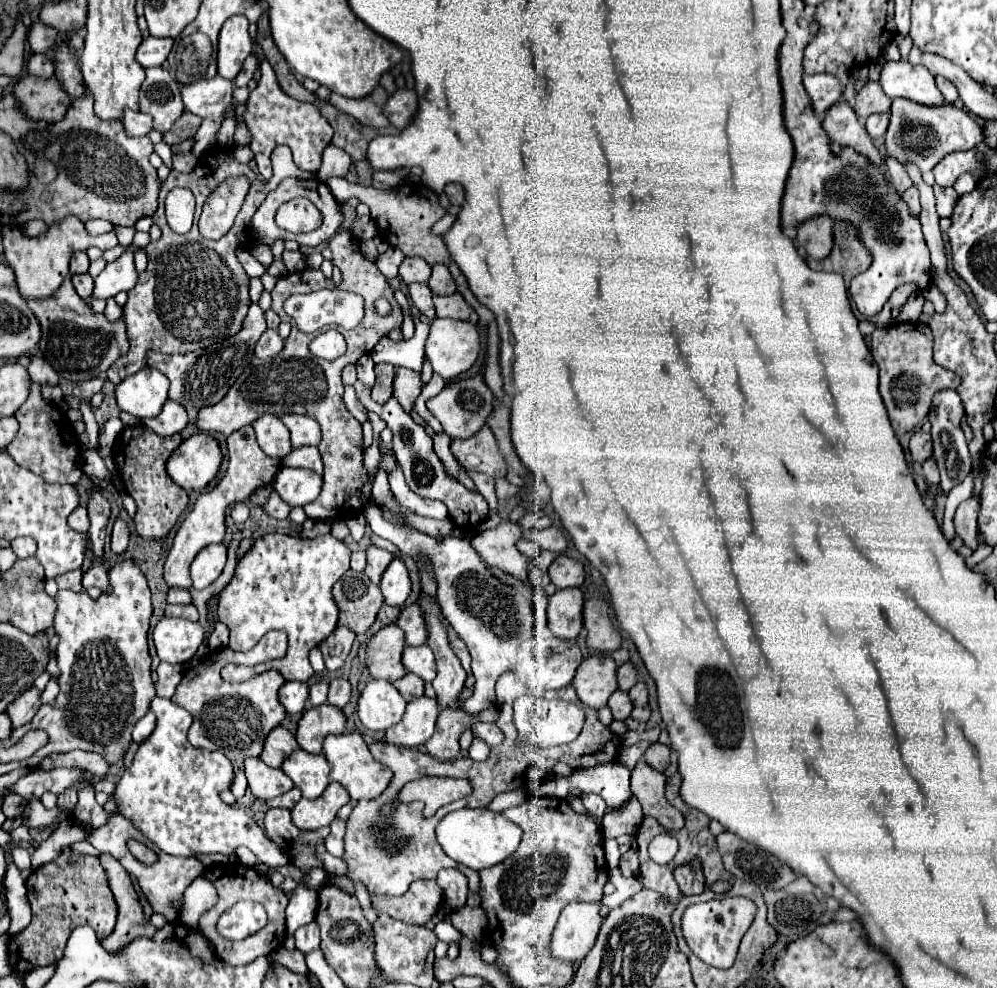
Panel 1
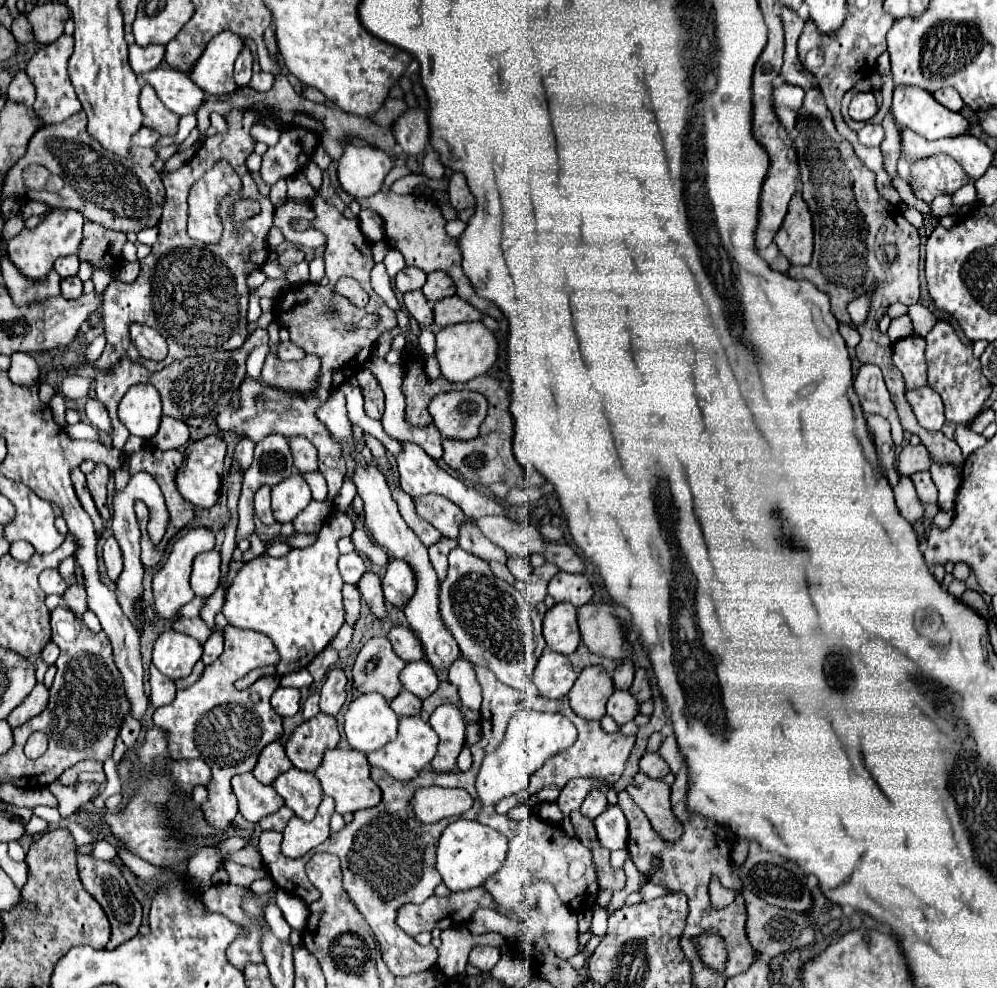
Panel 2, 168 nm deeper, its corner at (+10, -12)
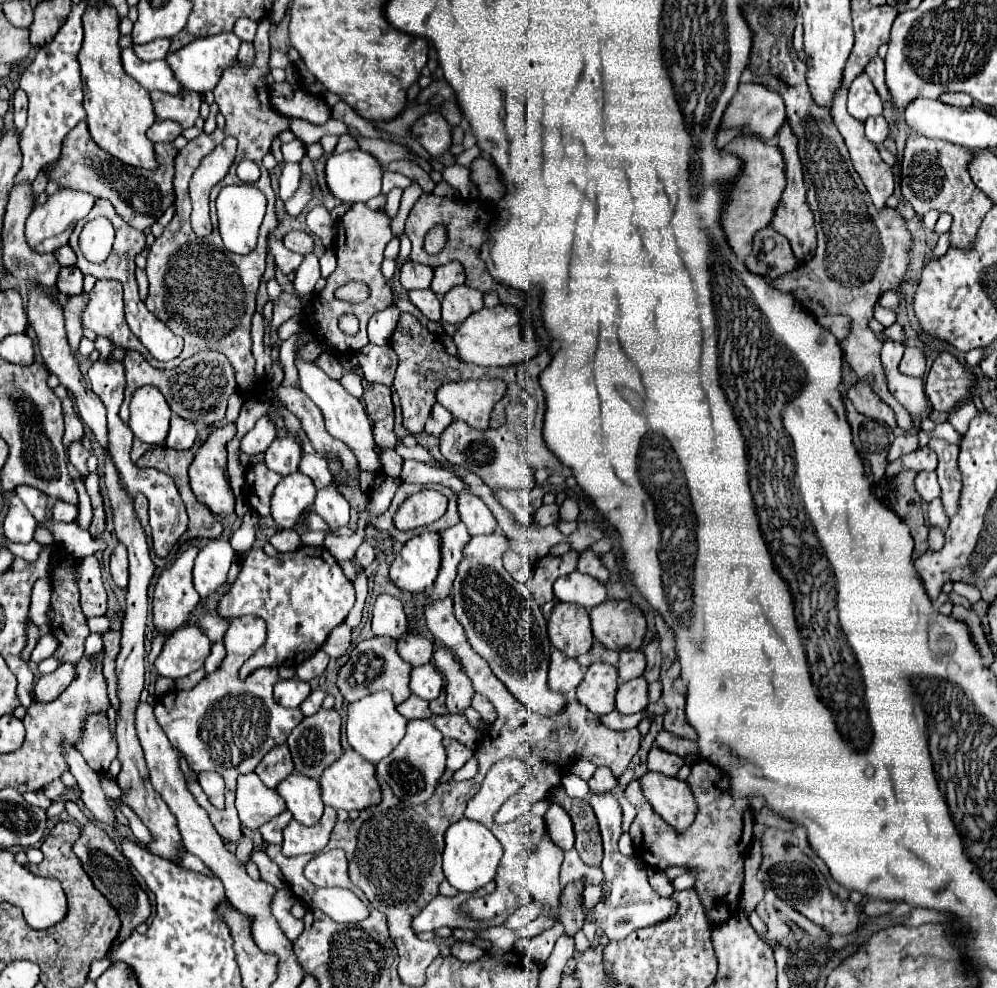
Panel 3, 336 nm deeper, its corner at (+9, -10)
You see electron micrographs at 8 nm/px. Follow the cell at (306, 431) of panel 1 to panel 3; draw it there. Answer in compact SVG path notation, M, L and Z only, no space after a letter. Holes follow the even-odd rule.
M314 453L314 455L302 455L300 459L300 471L304 475L308 475L314 485L320 489L320 487L326 487L332 483L332 475L328 471L328 465L326 465L326 459L320 455L320 453Z

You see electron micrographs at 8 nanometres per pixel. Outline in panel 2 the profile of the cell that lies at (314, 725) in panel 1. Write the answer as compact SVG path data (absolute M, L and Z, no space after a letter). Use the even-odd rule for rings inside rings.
M319 713L293 731L285 743L285 751L297 769L315 771L323 761L323 753L337 743L339 731L335 717Z

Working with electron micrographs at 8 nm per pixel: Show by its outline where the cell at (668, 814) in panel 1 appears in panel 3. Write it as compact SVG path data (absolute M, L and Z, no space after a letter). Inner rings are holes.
M646 773L640 787L652 809L676 831L686 831L692 825L696 803L686 781L666 777L662 773Z

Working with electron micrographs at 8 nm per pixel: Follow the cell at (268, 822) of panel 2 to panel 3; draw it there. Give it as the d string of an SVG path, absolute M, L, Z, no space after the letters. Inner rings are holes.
M284 811L278 817L272 817L268 823L264 823L258 831L262 833L266 843L278 843L280 845L282 843L282 831L290 823L290 819L292 819L292 813Z

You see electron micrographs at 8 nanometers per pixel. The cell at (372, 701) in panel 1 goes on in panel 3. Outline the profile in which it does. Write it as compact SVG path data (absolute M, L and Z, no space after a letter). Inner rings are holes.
M386 691L370 693L370 695L362 697L360 701L348 705L348 721L346 721L348 743L364 759L368 759L370 763L376 765L380 759L390 755L392 749L402 741L402 737L406 733L406 723L408 723L406 717L402 717L396 711L396 705L394 705L390 693L386 693Z

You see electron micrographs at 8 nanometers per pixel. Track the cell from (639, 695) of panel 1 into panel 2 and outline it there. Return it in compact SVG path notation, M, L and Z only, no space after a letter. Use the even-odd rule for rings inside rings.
M637 669L637 673L635 673L635 681L633 681L633 685L631 685L631 689L629 689L629 691L633 691L633 695L635 695L635 699L637 699L639 703L643 703L643 701L651 699L649 675L647 675L647 671L645 671L645 669Z

